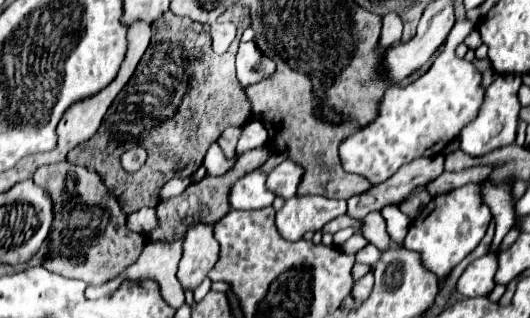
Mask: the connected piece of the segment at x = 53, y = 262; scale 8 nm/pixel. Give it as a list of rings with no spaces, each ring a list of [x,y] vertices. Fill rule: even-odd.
[[[60,161],[54,165],[42,165],[36,169],[32,179],[50,193],[54,203],[54,223],[50,233],[52,245],[50,257],[44,263],[48,271],[82,279],[88,285],[102,285],[138,259],[138,253],[146,243],[146,235],[128,231],[128,215],[122,211],[116,195],[104,187],[96,171]]]

